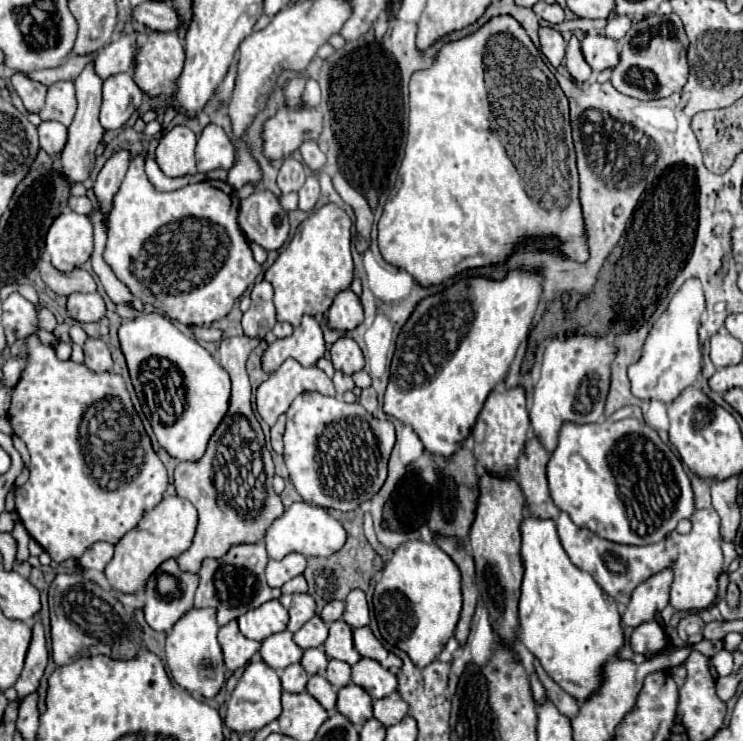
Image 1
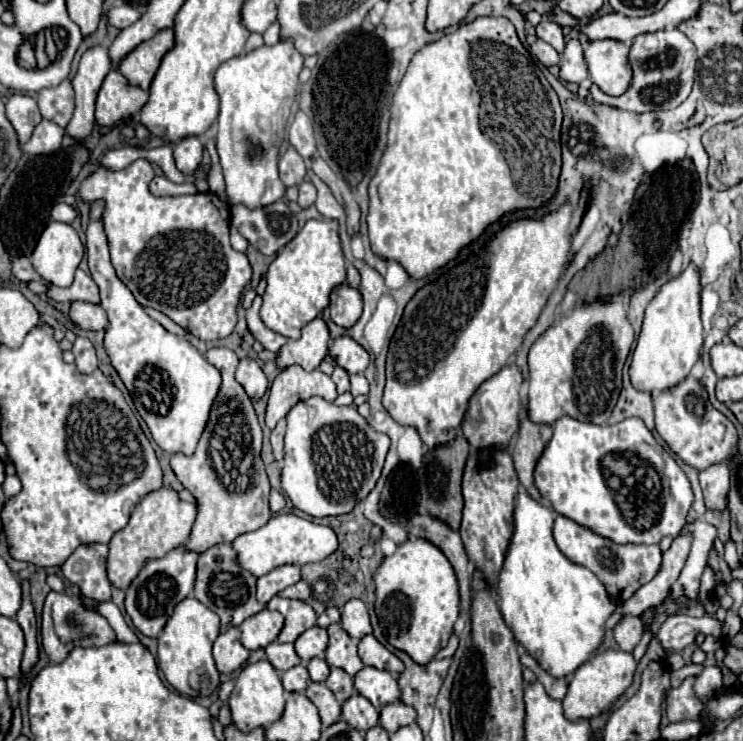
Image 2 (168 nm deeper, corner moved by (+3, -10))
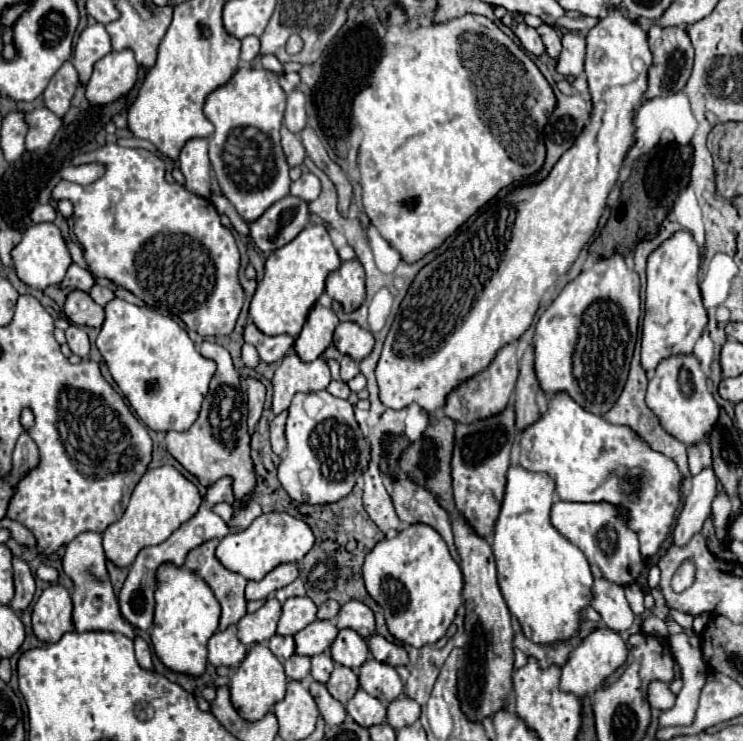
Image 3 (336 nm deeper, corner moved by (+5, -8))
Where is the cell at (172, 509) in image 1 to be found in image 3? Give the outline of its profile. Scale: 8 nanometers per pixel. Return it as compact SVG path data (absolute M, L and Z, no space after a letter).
M174 466L148 468L136 484L122 518L110 524L102 534L106 556L116 566L130 566L134 562L134 556L142 548L164 542L180 524L190 520L190 516L198 512L200 502L202 496L198 492L198 486L192 484L186 476L182 476Z

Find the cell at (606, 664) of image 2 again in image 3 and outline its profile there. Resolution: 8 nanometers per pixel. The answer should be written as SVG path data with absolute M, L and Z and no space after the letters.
M602 626L596 628L594 632L590 632L568 656L566 664L562 666L562 688L566 688L566 692L574 692L576 696L586 696L586 694L594 694L596 688L600 688L604 684L604 680L614 674L614 670L624 664L628 655L628 648L625 642L620 638L618 632Z

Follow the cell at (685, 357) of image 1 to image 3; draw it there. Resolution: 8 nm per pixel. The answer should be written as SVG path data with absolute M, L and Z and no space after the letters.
M678 230L648 256L646 316L642 324L642 368L646 372L654 370L666 356L690 354L702 336L708 322L698 286L702 254L704 248L696 244L692 232Z

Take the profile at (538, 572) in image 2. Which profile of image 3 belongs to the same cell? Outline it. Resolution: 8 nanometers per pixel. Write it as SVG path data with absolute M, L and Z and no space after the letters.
M512 464L506 476L500 516L492 532L492 552L502 596L526 638L538 644L576 636L582 618L580 610L590 604L592 572L588 560L578 546L552 526L550 508L554 502L554 480L548 474L530 472Z

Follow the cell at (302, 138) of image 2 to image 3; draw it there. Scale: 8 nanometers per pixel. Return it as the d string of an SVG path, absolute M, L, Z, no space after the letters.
M292 90L286 96L286 112L284 112L284 124L290 128L290 132L300 132L306 126L306 112L304 112L306 96L300 90Z

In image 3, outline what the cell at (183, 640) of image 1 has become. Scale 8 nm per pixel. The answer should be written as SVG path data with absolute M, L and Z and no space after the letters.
M172 562L160 564L156 582L154 624L150 634L154 652L170 670L200 676L206 670L206 642L218 628L220 604L198 572L188 570L186 566L176 566Z

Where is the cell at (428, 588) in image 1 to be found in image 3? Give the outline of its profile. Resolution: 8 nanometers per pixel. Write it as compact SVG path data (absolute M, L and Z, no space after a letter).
M410 524L408 528L400 530L394 538L380 540L368 554L362 566L362 576L368 594L382 606L386 624L392 632L392 636L404 644L420 648L422 644L434 644L440 640L448 626L452 624L456 610L462 604L462 570L458 562L450 556L448 544L444 538L428 524Z

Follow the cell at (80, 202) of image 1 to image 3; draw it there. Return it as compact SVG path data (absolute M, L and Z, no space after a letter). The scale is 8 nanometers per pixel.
M36 204L32 210L30 210L30 220L34 222L34 224L38 224L38 222L54 222L54 218L56 218L56 210L50 206L50 204Z

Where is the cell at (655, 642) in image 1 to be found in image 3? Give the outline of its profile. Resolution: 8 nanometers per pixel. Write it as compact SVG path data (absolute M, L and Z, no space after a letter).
M594 578L590 606L596 612L600 612L604 624L608 628L614 628L616 632L628 630L634 622L634 614L632 614L630 606L626 604L622 586L616 582L610 582L606 578Z

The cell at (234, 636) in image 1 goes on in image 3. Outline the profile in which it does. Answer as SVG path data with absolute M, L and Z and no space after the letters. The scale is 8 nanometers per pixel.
M236 626L226 628L224 632L212 634L208 640L208 660L212 666L236 668L248 652L248 646L236 638Z

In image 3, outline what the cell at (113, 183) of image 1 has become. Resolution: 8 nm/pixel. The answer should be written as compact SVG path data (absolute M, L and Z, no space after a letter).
M114 298L106 304L106 320L96 338L114 382L148 428L158 432L184 432L198 418L216 364L204 358L184 328L148 306Z

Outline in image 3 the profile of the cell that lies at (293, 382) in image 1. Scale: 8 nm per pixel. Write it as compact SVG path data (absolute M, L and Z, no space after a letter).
M294 352L284 356L272 378L274 414L280 414L282 410L286 410L290 406L294 394L326 390L330 380L332 380L330 368L324 358L316 358L312 362L302 362Z

